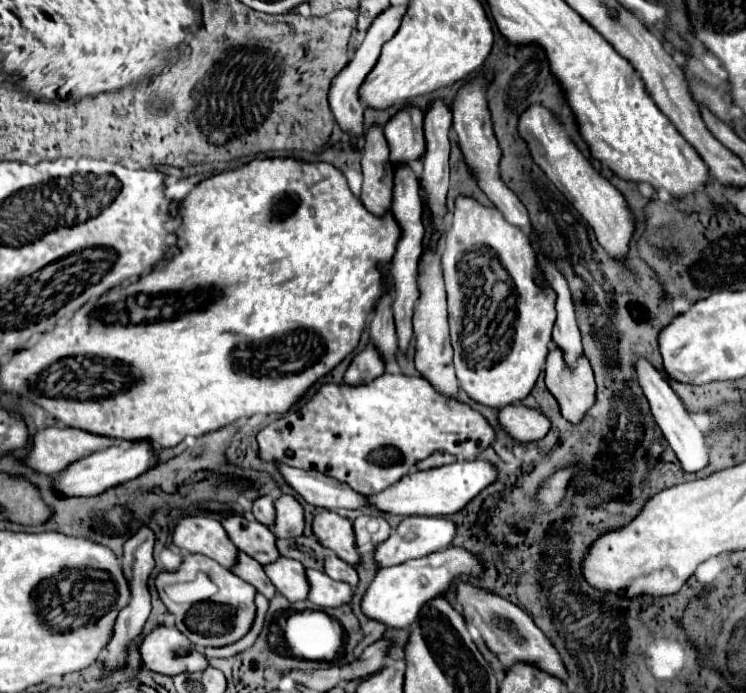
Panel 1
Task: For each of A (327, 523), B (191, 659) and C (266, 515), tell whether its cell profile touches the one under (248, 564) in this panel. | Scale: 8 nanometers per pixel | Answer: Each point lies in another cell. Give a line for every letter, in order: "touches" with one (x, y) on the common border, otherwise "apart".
A: apart
B: apart
C: apart

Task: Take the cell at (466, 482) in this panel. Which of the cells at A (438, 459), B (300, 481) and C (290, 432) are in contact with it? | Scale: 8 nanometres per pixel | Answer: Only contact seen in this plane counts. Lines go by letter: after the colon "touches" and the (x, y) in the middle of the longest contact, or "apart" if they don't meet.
A: touches (436, 467)
B: touches (370, 503)
C: touches (392, 484)

